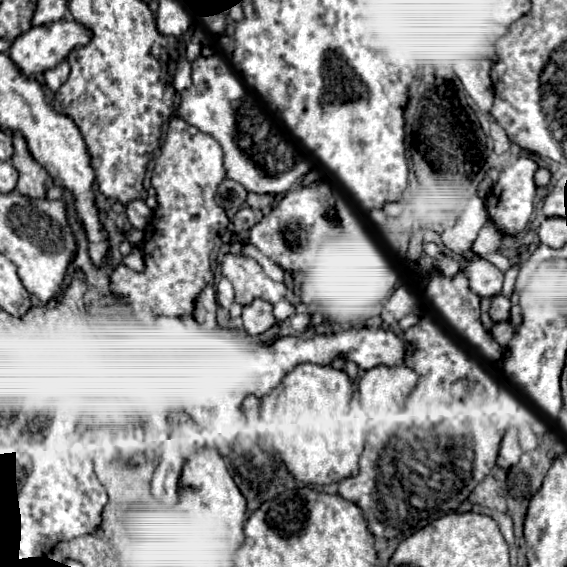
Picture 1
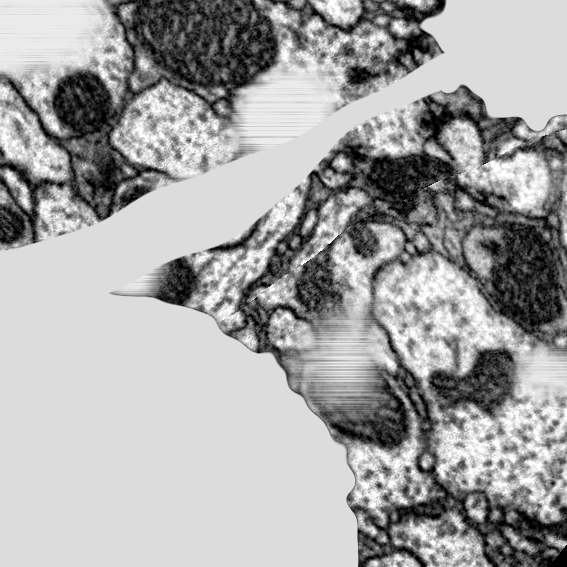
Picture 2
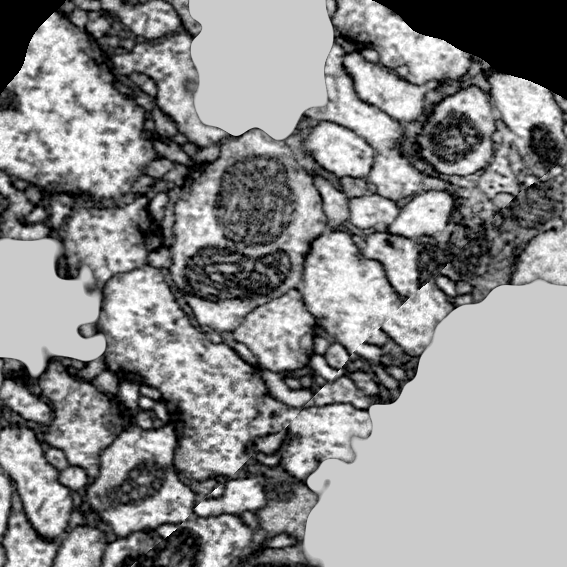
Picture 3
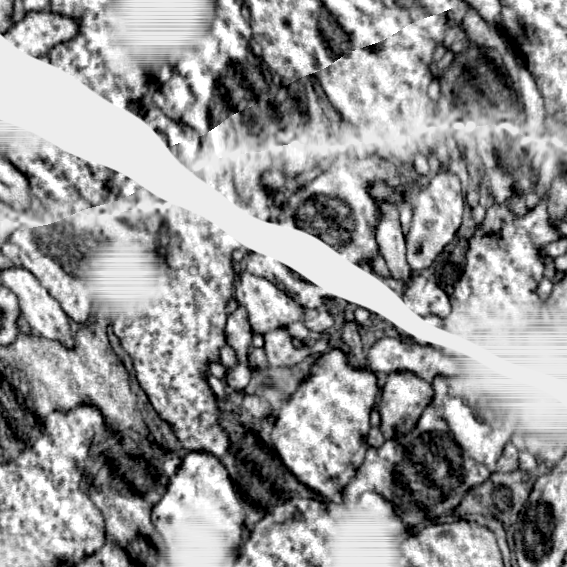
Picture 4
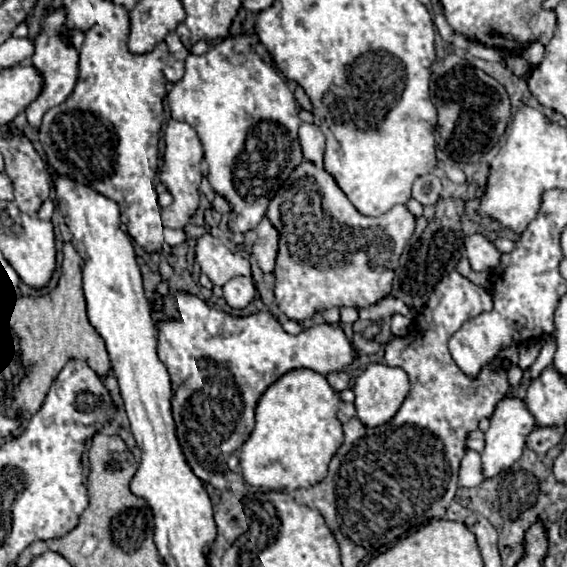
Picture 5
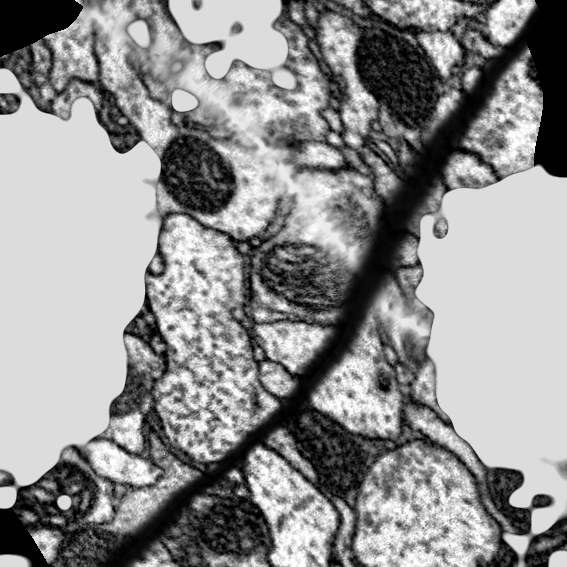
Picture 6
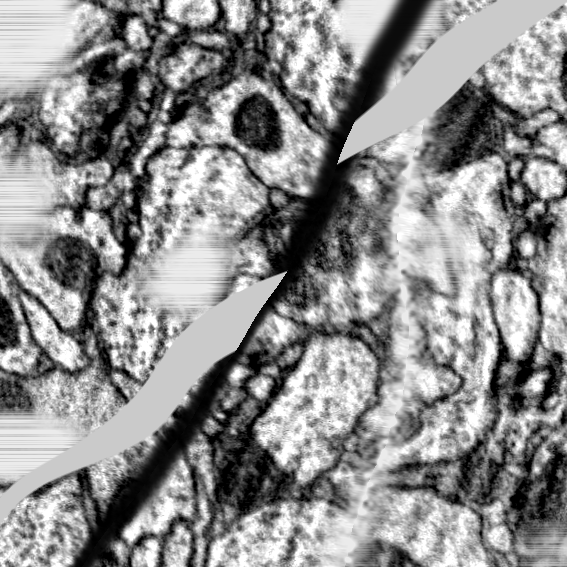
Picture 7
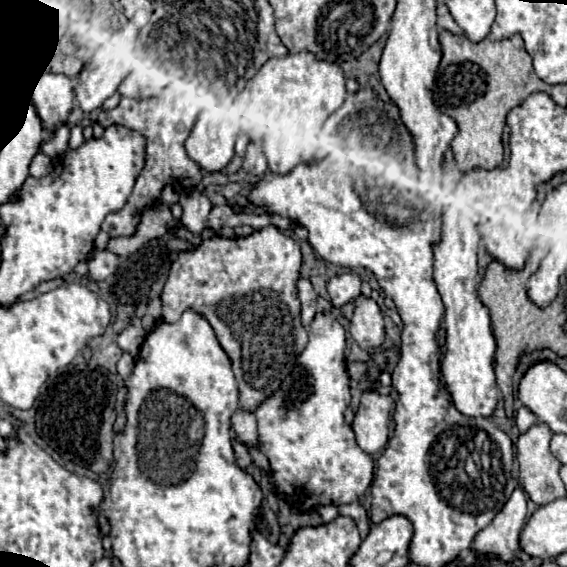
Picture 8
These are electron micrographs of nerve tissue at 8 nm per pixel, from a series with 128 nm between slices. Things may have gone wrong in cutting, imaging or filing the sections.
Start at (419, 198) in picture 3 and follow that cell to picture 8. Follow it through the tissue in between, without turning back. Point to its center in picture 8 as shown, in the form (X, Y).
(377, 203)

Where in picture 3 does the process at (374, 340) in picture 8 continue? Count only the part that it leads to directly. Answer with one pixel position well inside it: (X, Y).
(280, 333)

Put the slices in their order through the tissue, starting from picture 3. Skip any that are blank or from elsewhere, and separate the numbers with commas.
3, 7, 6, 4, 1, 2, 5, 8

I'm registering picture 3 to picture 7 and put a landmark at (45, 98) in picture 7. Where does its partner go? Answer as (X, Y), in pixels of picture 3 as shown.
(3, 409)

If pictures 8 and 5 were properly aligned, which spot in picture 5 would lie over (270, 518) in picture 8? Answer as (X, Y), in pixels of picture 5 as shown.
(265, 39)

